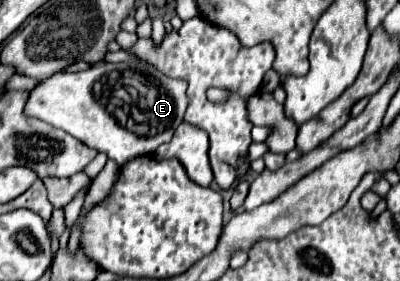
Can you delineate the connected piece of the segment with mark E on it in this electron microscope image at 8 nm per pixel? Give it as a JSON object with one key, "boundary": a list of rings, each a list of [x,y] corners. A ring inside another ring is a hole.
{"boundary":[[[124,62],[124,64],[94,64],[84,72],[56,72],[46,80],[40,80],[30,92],[26,100],[24,114],[30,118],[42,118],[44,122],[60,128],[74,138],[82,140],[90,148],[98,152],[106,152],[108,158],[114,158],[118,166],[140,156],[152,154],[164,142],[168,142],[184,120],[188,98],[186,98],[186,82],[170,80],[158,68],[144,62]]]}

